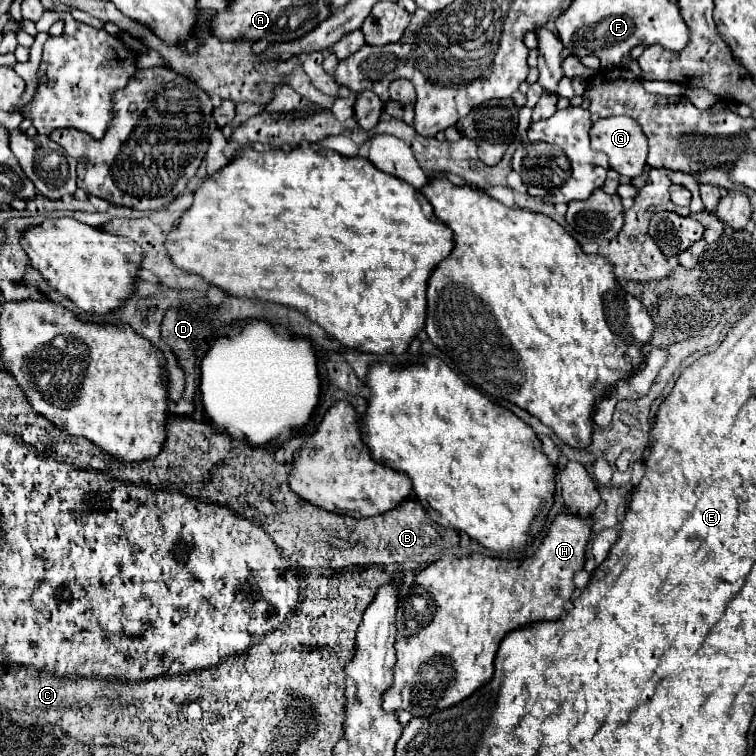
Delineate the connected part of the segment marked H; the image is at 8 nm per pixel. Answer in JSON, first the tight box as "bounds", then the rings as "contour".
{"bounds":[383,509,593,715],"contour":[[[563,509],[561,513],[557,513],[557,517],[553,519],[551,527],[549,527],[549,533],[545,535],[543,543],[539,545],[539,549],[525,557],[525,559],[513,559],[513,561],[507,561],[507,559],[499,559],[499,557],[487,557],[483,553],[473,553],[469,557],[443,557],[435,563],[431,563],[429,567],[421,569],[419,573],[415,573],[413,577],[413,583],[409,585],[407,589],[407,595],[403,595],[403,599],[399,601],[399,609],[397,609],[397,641],[395,641],[395,651],[397,651],[397,663],[393,667],[393,685],[385,691],[383,695],[383,709],[385,711],[411,711],[413,715],[431,715],[431,711],[439,711],[439,709],[445,709],[445,707],[451,707],[459,701],[463,701],[467,695],[471,695],[475,689],[479,689],[481,685],[485,685],[491,677],[493,677],[493,659],[495,659],[495,653],[497,653],[497,647],[501,643],[501,639],[513,631],[513,629],[519,629],[523,625],[529,625],[529,623],[535,623],[535,621],[545,621],[545,619],[559,619],[563,609],[565,609],[565,603],[571,599],[573,591],[575,591],[575,585],[573,585],[573,575],[577,571],[583,569],[585,565],[585,547],[587,547],[587,541],[593,533],[593,519],[591,515],[579,515],[579,513],[569,513],[567,509]]]}

